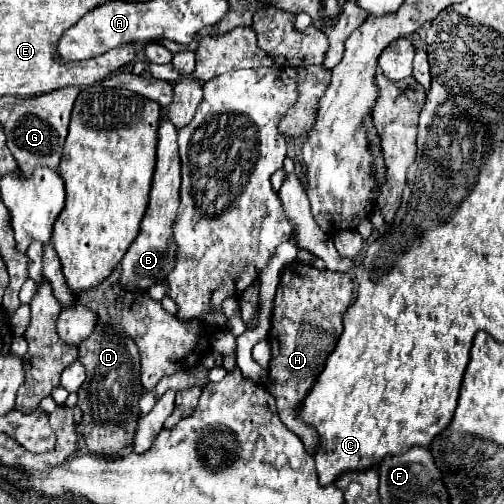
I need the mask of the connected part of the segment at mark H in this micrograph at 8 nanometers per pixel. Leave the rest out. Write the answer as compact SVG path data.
M295 262L283 270L281 284L275 294L271 330L267 336L267 342L273 350L269 362L271 386L267 386L267 390L277 402L281 422L301 438L303 446L311 454L317 450L317 430L299 418L299 410L317 376L323 372L329 354L337 346L337 340L343 332L341 320L351 304L351 296L353 280L349 274L317 270L301 262Z

